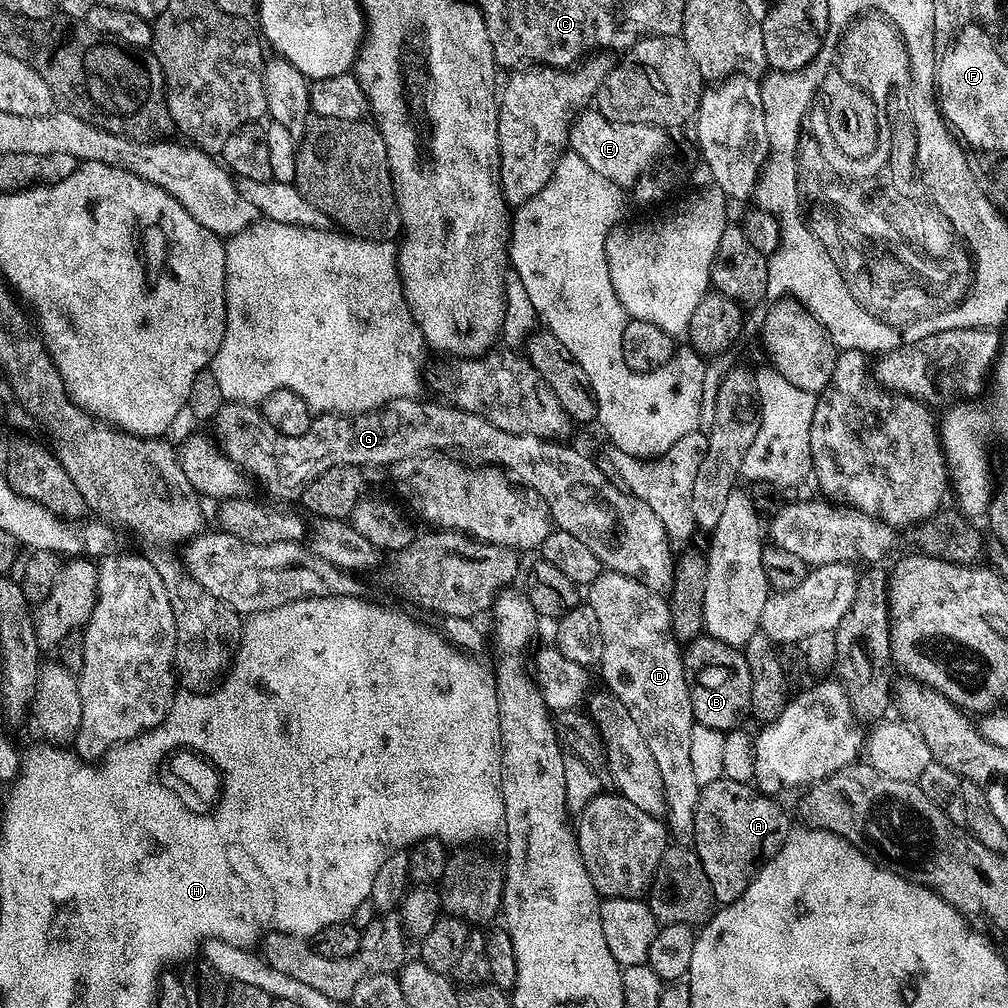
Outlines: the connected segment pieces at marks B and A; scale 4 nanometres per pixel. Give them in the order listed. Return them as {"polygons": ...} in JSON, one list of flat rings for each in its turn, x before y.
{"polygons":[[[701,634,687,645,682,657,684,676,688,679,692,699,693,721,702,726,710,726,710,730,731,733,731,728,738,727,740,719,749,715,752,706,750,666,743,651,718,642,710,635]],[[721,778,701,787,694,818,694,851,702,862,702,870,706,870,713,901,720,906,733,904,748,889,757,872,784,845,790,831,787,814,775,804,771,795,761,795,751,783,728,779]]]}

